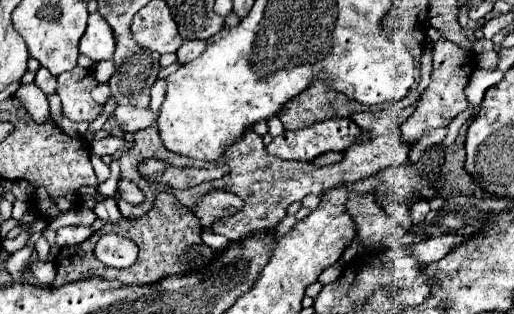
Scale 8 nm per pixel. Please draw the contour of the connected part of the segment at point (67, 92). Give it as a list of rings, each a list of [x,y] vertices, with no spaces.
[[[74,67],[72,71],[66,71],[56,77],[58,87],[56,93],[62,99],[62,113],[70,121],[94,121],[104,107],[94,103],[90,97],[90,91],[98,85],[94,83],[94,71],[92,69],[82,69]]]

